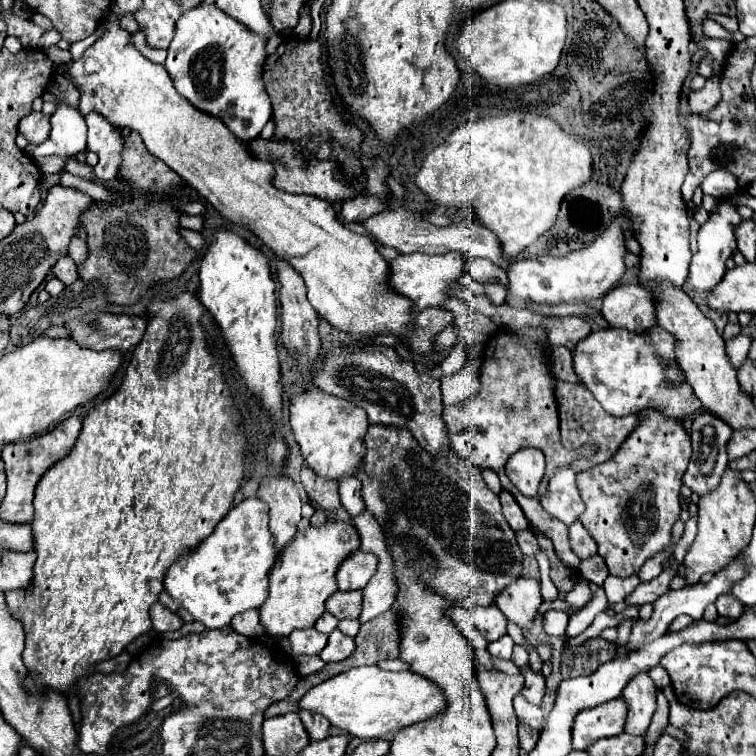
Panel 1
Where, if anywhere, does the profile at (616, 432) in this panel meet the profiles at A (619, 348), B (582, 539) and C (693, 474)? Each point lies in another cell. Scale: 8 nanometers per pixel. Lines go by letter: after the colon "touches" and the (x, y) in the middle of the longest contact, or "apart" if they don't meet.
A: touches (600, 403)
B: apart
C: apart

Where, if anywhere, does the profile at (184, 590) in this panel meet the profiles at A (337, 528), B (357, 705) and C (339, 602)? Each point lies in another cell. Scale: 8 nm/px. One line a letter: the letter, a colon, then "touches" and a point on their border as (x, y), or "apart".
A: touches (268, 583)
B: apart
C: apart

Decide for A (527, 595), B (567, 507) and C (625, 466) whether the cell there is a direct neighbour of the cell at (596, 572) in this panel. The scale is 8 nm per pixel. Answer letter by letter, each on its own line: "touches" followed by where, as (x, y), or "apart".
A: apart
B: apart
C: touches (604, 562)

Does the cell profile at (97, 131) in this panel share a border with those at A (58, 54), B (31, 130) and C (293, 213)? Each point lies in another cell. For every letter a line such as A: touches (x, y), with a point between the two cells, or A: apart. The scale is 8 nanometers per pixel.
A: apart
B: apart
C: touches (104, 118)

